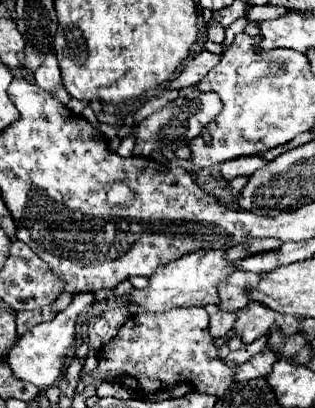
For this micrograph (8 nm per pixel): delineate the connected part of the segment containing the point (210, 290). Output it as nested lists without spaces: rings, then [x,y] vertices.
[[[245,238],[241,246],[233,246],[229,250],[195,250],[191,254],[181,256],[179,260],[169,262],[167,266],[155,270],[155,274],[149,278],[149,286],[143,290],[133,290],[131,300],[139,306],[143,306],[147,312],[167,312],[171,308],[179,306],[207,306],[207,304],[217,304],[217,286],[221,278],[227,278],[237,270],[235,262],[249,258],[253,254],[269,252],[281,246],[281,242],[273,238],[265,240],[253,240]]]

